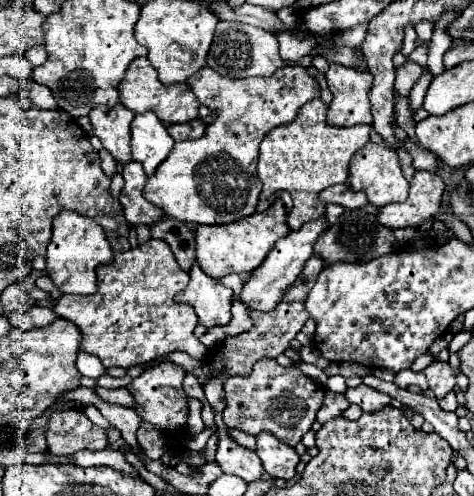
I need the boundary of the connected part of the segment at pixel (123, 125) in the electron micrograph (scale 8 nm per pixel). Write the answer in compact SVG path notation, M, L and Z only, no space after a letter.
M116 104L114 108L94 108L90 112L90 122L94 126L94 134L100 138L104 150L112 154L112 158L120 164L128 164L130 156L130 124L134 112Z

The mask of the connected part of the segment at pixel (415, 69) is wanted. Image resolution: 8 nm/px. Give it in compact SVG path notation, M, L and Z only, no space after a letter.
M406 62L406 64L398 66L396 68L396 84L394 84L396 96L408 96L412 86L420 78L420 74L422 74L422 70L420 70L420 64L416 64L416 62Z

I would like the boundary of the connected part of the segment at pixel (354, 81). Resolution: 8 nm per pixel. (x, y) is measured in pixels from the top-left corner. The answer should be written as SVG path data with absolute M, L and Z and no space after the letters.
M330 64L326 72L328 88L334 94L328 106L330 126L356 126L372 124L368 92L372 88L370 72L360 72L340 64Z

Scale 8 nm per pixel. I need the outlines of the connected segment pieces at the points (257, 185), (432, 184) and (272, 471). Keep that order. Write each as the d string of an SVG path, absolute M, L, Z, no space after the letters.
M204 66L196 74L192 74L186 84L196 94L200 104L206 104L212 112L216 112L216 120L206 126L206 132L202 138L194 142L178 142L174 144L170 156L158 166L156 174L148 178L144 186L144 196L154 206L158 206L166 216L176 218L180 222L188 224L230 224L234 220L246 218L256 212L258 196L262 190L262 182L256 176L256 162L258 162L258 148L262 138L276 126L284 126L296 120L300 108L320 98L320 86L316 80L306 72L302 66L284 66L272 76L254 76L254 78L242 78L232 80L226 76L220 76L212 68Z
M422 170L416 172L410 180L410 194L406 202L384 206L378 214L378 222L390 230L418 228L438 214L444 188L444 180L438 174Z
M262 432L262 436L258 436L256 440L258 440L256 454L260 456L266 472L274 478L284 478L284 480L294 478L296 464L300 462L300 456L296 454L296 450L274 440L270 432Z

